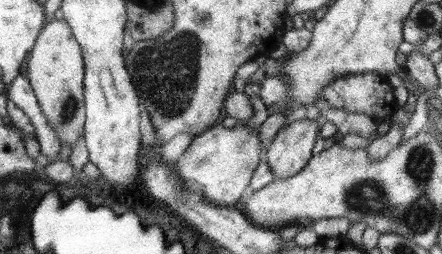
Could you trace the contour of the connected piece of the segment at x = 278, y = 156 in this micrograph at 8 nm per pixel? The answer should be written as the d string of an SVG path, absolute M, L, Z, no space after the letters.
M293 121L273 137L266 149L265 160L278 178L295 176L313 156L313 146L319 134L319 121Z

